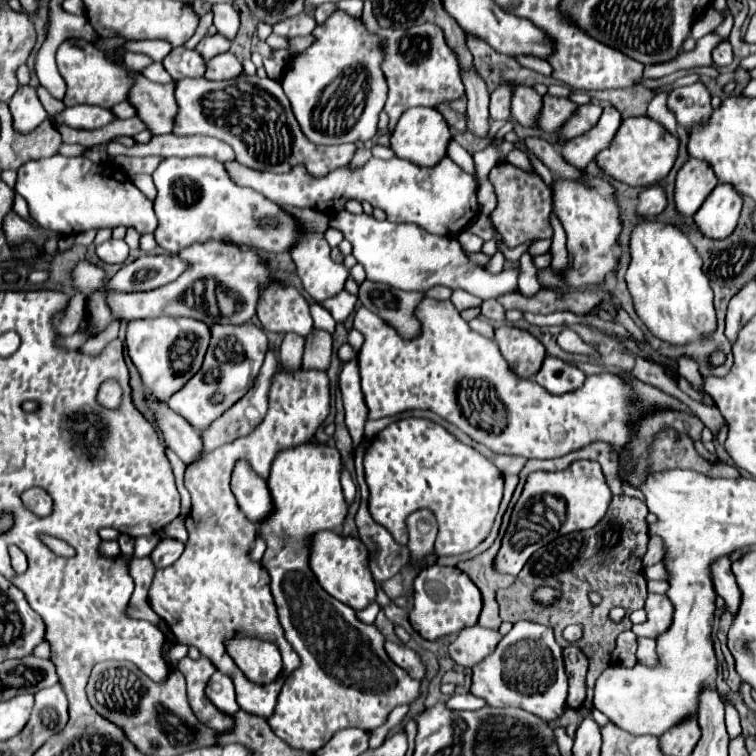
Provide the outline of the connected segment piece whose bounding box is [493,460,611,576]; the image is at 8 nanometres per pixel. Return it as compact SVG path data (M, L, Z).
M577 460L561 472L529 474L523 494L515 504L515 512L511 514L509 528L501 540L501 548L495 556L493 568L501 574L517 576L531 554L553 538L597 526L597 520L601 520L607 512L609 500L611 490L605 482L599 462L593 460Z

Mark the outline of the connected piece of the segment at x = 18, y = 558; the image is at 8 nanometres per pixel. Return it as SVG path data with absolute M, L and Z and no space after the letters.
M9 546L9 556L11 556L11 566L17 574L23 574L27 570L27 556L17 548L17 546Z

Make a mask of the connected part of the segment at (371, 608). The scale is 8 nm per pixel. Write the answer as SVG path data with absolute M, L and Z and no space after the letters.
M371 602L365 610L361 610L361 612L357 612L357 616L359 616L359 620L363 620L363 622L367 622L367 624L371 624L373 620L375 620L375 616L379 614L379 604L377 602Z

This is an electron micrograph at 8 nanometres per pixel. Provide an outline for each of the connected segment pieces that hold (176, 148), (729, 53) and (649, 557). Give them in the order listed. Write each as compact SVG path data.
M163 134L153 136L147 144L135 144L126 147L114 141L106 143L106 152L109 156L177 156L177 158L189 158L189 156L211 156L219 162L233 162L235 152L229 144L211 138L211 136L177 136L177 134Z
M723 40L715 50L713 50L713 62L717 68L723 68L723 66L729 66L733 62L733 50L731 50L731 44L727 40Z
M651 536L649 548L647 548L647 554L645 554L645 566L661 562L661 556L663 556L663 552L661 552L661 540L657 540L657 536Z

